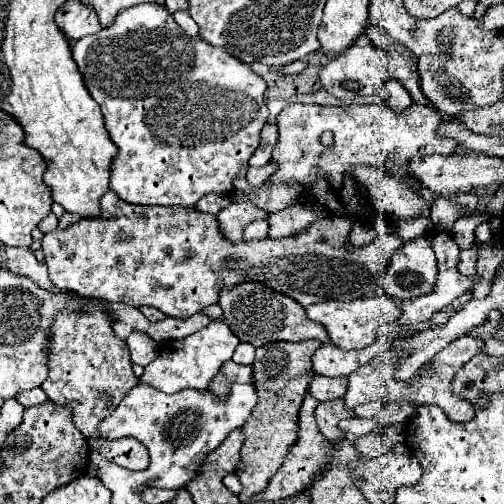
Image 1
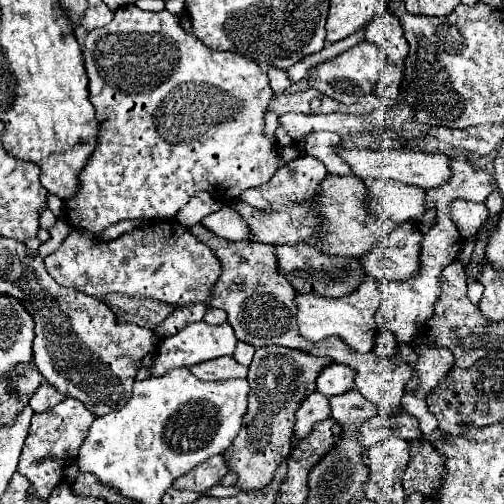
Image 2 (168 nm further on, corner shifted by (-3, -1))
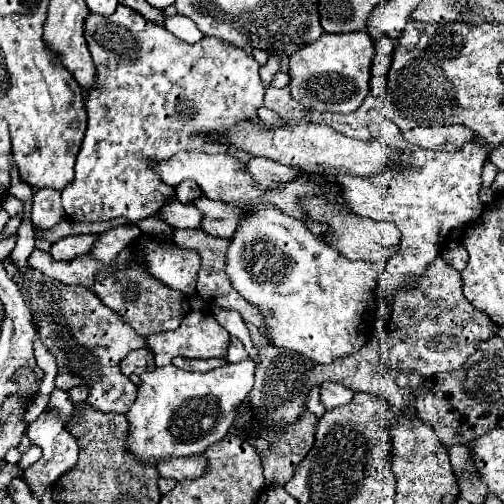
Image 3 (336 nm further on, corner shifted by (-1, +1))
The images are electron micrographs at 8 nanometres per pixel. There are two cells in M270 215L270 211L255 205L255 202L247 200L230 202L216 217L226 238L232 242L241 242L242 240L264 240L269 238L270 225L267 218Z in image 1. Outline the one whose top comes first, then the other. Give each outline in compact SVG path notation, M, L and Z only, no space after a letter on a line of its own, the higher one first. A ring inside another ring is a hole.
M247 200L230 202L216 217L226 238L232 242L241 242L243 230L247 225L253 221L267 220L270 215L270 211L255 205L255 202Z
M268 220L253 221L243 230L243 240L264 240L269 238Z

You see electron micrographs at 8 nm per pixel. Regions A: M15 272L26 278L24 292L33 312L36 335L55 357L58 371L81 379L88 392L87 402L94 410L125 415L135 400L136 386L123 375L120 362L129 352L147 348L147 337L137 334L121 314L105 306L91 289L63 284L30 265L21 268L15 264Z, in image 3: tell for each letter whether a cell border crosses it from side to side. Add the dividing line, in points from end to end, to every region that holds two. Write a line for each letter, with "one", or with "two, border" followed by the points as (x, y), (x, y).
A: one

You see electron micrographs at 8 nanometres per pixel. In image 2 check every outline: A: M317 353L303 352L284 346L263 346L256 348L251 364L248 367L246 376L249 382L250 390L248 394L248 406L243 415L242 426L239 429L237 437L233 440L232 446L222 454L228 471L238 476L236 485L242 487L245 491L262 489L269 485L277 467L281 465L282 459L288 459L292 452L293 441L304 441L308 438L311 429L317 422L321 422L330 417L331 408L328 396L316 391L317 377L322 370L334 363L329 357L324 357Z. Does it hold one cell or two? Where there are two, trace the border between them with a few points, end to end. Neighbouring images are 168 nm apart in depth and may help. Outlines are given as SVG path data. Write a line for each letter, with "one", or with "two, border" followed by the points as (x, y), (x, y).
A: two, border (315, 391), (300, 404), (295, 413), (293, 440)

